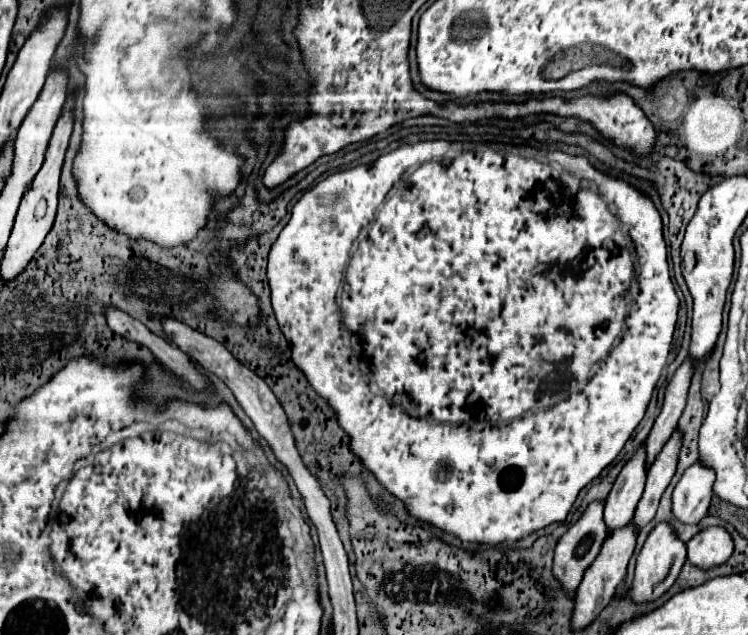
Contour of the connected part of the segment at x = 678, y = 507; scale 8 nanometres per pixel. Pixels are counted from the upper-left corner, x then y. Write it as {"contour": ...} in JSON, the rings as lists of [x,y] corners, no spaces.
{"contour":[[[701,460],[689,466],[673,492],[673,514],[681,522],[697,524],[709,508],[713,496],[715,472],[707,468]]]}

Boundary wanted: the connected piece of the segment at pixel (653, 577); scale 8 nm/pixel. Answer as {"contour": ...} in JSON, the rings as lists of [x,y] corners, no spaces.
{"contour":[[[657,522],[655,528],[651,530],[651,534],[647,536],[641,552],[637,554],[635,580],[633,580],[633,586],[631,586],[631,592],[629,592],[631,600],[647,602],[647,600],[659,598],[675,582],[677,574],[681,572],[681,568],[685,564],[685,558],[687,558],[687,548],[685,548],[683,540],[679,540],[673,526],[667,524],[667,522]]]}

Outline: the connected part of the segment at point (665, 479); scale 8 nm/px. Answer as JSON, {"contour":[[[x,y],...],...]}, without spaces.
{"contour":[[[679,428],[671,434],[671,438],[665,442],[661,452],[655,456],[653,464],[647,470],[647,484],[643,490],[643,496],[639,500],[639,506],[635,510],[633,522],[639,524],[641,528],[655,518],[661,494],[669,486],[675,470],[677,470],[677,460],[679,460],[679,450],[683,444],[683,434]]]}

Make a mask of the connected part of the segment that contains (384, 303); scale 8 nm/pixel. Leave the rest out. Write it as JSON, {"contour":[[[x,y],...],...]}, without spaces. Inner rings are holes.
{"contour":[[[437,140],[405,144],[389,154],[379,156],[371,166],[357,166],[353,170],[325,178],[313,190],[305,192],[303,198],[293,206],[293,214],[287,226],[281,230],[269,252],[267,278],[277,322],[285,338],[291,342],[293,362],[305,372],[315,392],[323,396],[337,412],[341,428],[351,436],[351,450],[363,460],[375,478],[399,500],[403,500],[409,508],[409,514],[415,518],[427,520],[447,532],[453,532],[465,542],[499,544],[507,540],[519,540],[553,522],[563,522],[579,490],[597,478],[603,468],[607,468],[621,452],[631,432],[645,416],[653,388],[667,364],[673,328],[677,322],[679,298],[669,276],[661,216],[647,196],[639,194],[623,180],[593,170],[587,158],[567,156],[559,149],[510,144],[490,148],[485,144],[471,146],[473,148],[467,152],[455,152],[455,148],[451,148],[447,156],[436,160],[441,152],[447,152],[447,142]],[[589,184],[595,184],[595,188],[589,190]],[[601,196],[609,196],[609,206],[615,206],[615,212],[605,204]],[[619,214],[629,218],[629,224],[625,224],[631,228],[631,232],[627,232],[627,242],[621,232]],[[643,248],[661,248],[659,264],[651,260]],[[635,274],[639,274],[639,294],[631,306],[631,320],[627,320],[625,294],[629,292]],[[339,276],[343,276],[343,308],[335,304]],[[615,340],[619,340],[617,354],[611,354]],[[561,390],[569,394],[567,400],[561,400]]]}

